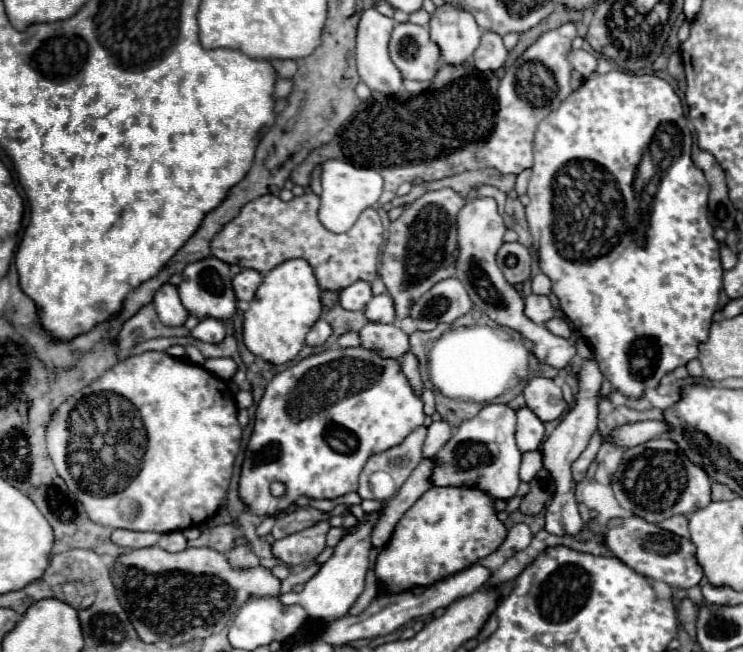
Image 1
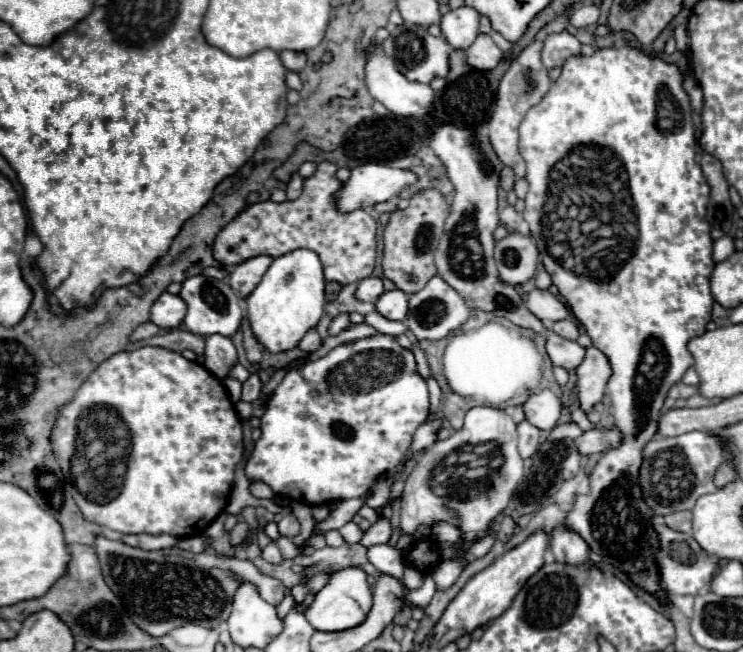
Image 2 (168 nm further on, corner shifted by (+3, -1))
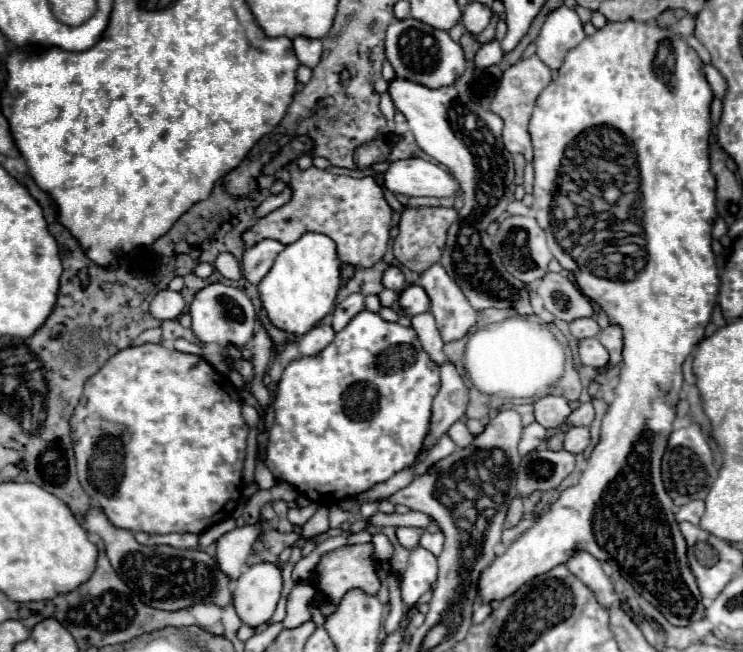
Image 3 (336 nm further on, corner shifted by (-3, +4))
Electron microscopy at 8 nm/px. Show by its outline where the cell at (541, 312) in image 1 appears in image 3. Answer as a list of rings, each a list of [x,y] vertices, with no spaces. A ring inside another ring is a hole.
[[[548,272],[538,286],[538,296],[544,300],[544,308],[558,320],[576,320],[592,316],[590,300],[564,276]]]

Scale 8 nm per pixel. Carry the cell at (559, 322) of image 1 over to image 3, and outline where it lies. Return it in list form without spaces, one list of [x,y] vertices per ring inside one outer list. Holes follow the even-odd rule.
[[[576,318],[568,326],[570,326],[572,336],[576,338],[594,338],[600,334],[600,328],[594,318]]]

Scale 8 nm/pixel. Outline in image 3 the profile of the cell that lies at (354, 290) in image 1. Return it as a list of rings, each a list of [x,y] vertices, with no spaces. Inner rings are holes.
[[[390,266],[390,268],[384,272],[384,276],[382,276],[382,286],[384,286],[384,288],[390,288],[390,290],[394,290],[394,292],[400,292],[400,290],[404,288],[402,276],[404,276],[404,274],[400,272],[400,268]]]

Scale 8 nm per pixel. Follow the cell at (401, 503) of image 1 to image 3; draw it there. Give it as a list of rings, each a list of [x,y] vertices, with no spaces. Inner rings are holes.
[[[398,526],[396,528],[396,538],[398,542],[406,548],[406,550],[412,550],[412,548],[418,548],[418,540],[420,540],[420,534],[424,530],[420,528],[404,528],[404,526]]]

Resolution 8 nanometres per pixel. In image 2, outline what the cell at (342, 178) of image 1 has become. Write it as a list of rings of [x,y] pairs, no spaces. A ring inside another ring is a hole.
[[[366,163],[352,169],[350,179],[336,193],[336,205],[342,213],[376,205],[396,197],[406,185],[418,181],[410,169],[394,169],[380,163]]]

